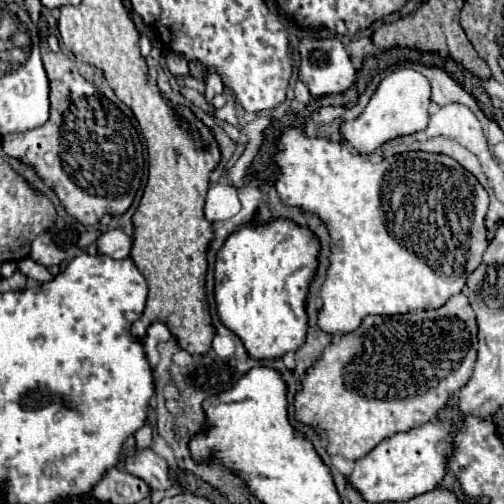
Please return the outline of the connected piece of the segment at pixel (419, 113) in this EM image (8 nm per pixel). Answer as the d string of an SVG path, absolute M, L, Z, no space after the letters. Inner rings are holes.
M402 68L398 72L392 72L390 76L386 76L380 82L380 86L378 86L376 94L370 98L370 104L366 106L366 110L358 118L354 118L350 122L342 122L340 132L342 132L344 140L352 148L356 148L360 154L370 154L388 140L424 130L428 124L428 106L430 106L428 80L412 68Z

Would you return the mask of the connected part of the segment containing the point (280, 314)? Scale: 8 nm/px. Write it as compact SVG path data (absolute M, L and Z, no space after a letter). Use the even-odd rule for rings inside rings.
M278 218L268 224L252 222L236 230L217 254L214 278L214 298L220 322L232 330L244 344L244 350L254 360L274 360L282 358L286 352L296 352L306 336L308 316L306 316L306 294L308 284L316 270L320 246L308 228L296 226L290 220Z

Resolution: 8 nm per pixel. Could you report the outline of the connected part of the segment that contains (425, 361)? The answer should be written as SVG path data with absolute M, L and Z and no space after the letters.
M464 294L450 298L438 310L426 310L422 314L366 316L354 332L328 344L318 362L306 370L302 388L294 396L294 416L304 426L326 432L326 452L330 456L340 454L348 460L358 460L376 442L434 420L448 398L470 380L476 362L476 344L476 314Z

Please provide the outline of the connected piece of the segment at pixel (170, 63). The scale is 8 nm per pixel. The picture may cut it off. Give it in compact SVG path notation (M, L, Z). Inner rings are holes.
M168 52L168 54L166 54L166 66L168 66L168 70L170 70L176 78L188 76L188 62L186 62L180 54Z

